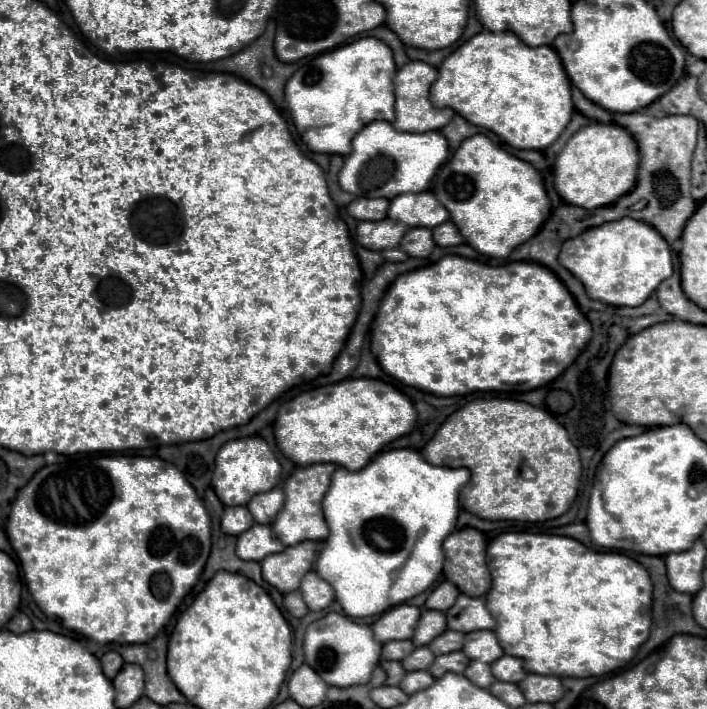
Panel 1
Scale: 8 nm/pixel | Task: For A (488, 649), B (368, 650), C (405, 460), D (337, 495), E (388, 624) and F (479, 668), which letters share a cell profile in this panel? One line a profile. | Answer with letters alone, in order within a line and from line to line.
A
B
C D
E
F

